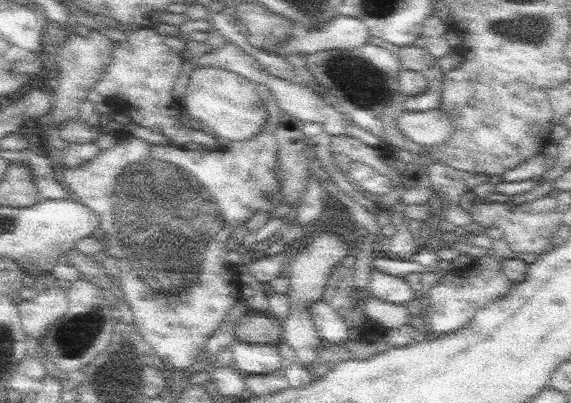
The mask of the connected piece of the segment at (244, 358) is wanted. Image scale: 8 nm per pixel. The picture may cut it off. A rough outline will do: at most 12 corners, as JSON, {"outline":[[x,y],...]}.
{"outline":[[236,340],[232,361],[245,378],[284,369],[277,344]]}

